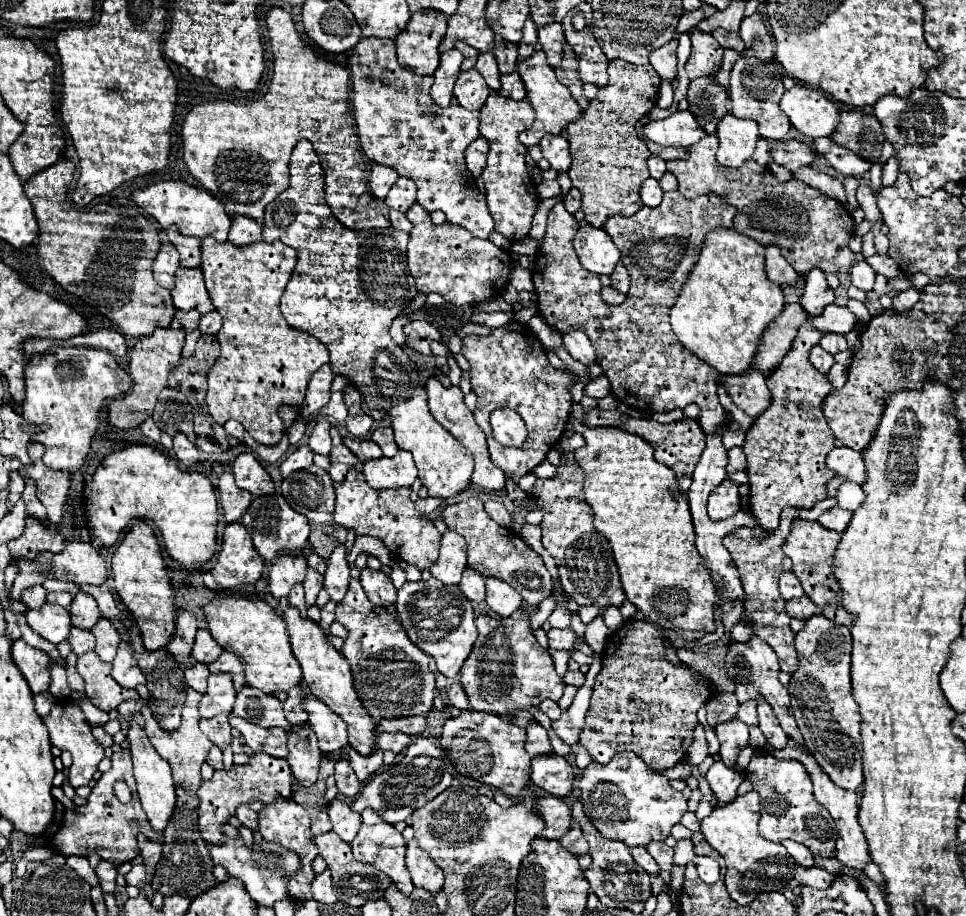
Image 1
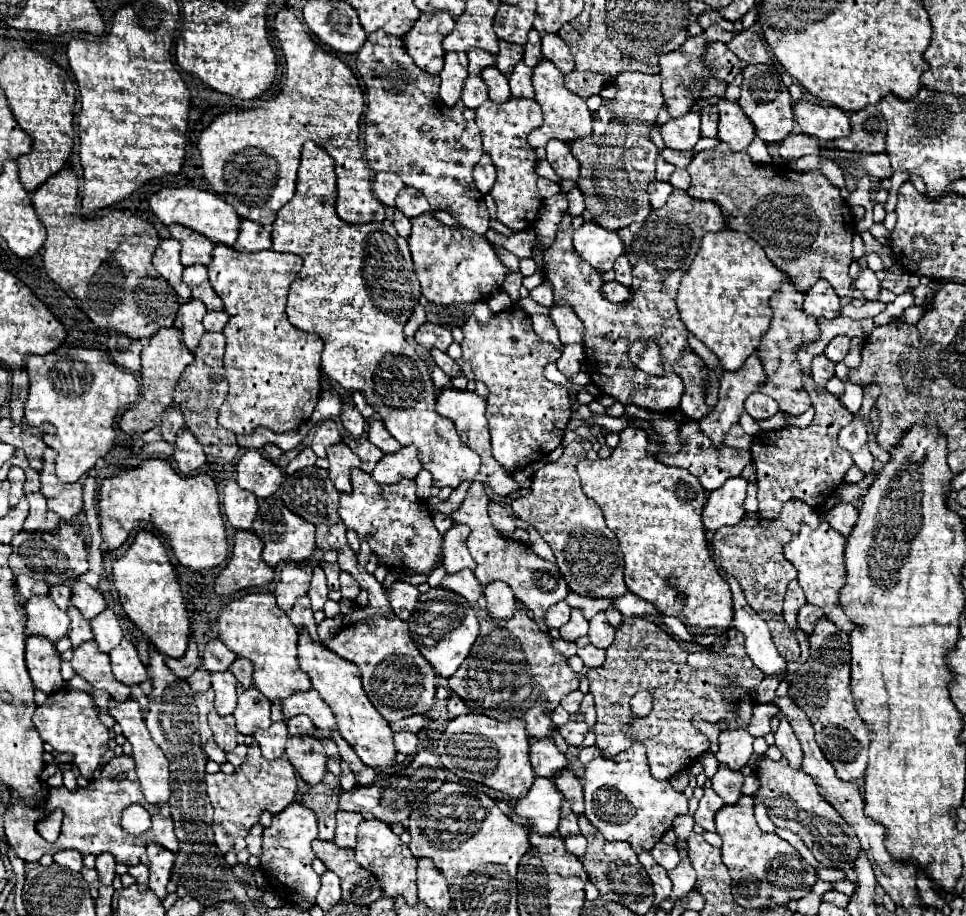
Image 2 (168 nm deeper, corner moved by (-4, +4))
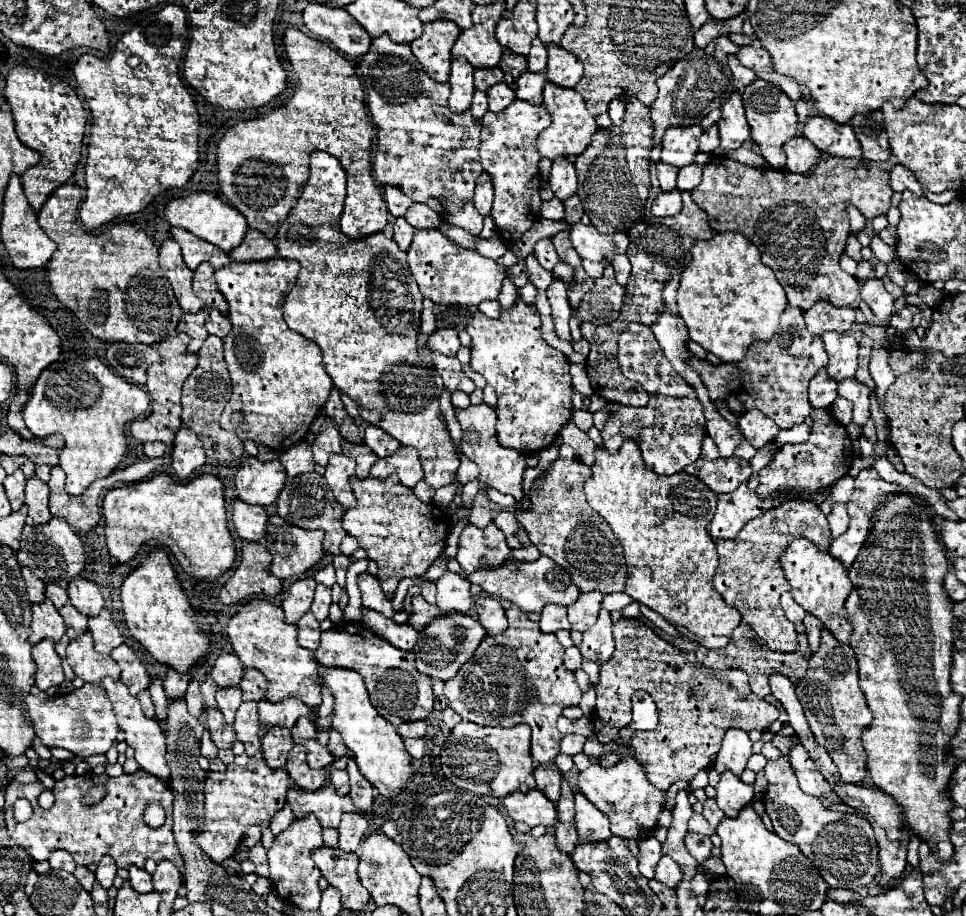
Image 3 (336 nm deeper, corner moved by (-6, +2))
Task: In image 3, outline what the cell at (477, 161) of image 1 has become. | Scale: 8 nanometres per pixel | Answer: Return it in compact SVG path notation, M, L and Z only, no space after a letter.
M482 172L478 182L476 182L476 194L474 194L474 206L482 216L490 214L492 198L494 198L494 188L492 188L490 176L486 172Z

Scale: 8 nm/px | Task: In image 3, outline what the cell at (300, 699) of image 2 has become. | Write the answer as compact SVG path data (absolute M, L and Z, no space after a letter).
M286 698L276 704L270 704L268 700L258 702L258 716L262 728L272 728L272 726L292 728L300 716L308 716L308 714L312 714L312 710L308 706L302 706L302 702L294 698Z

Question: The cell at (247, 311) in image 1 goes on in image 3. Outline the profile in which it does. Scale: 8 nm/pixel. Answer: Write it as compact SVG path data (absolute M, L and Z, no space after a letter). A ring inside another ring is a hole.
M272 258L266 262L250 262L250 264L230 262L230 266L216 270L216 282L230 306L228 318L232 322L232 330L224 338L224 360L228 364L228 372L232 378L232 396L230 402L226 404L220 422L226 430L236 432L238 438L254 440L256 444L268 446L276 452L284 452L286 448L294 446L294 442L302 442L306 438L314 418L320 414L320 408L326 404L328 394L334 388L332 378L322 364L322 354L318 346L302 338L298 332L290 330L282 318L284 298L296 284L298 272L300 264L296 260L284 260L284 258ZM234 412L242 412L244 416L242 424L232 422Z

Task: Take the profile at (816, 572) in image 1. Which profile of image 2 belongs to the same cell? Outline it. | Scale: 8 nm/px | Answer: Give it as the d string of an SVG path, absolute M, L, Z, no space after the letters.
M824 508L818 512L818 516L820 516L818 528L810 528L808 524L802 524L800 532L794 534L792 540L784 546L784 556L798 570L798 582L806 594L806 600L810 604L820 606L824 610L826 618L836 622L840 626L840 630L852 632L856 628L856 624L842 612L842 608L838 604L838 592L844 586L844 544L846 544L846 538L828 526Z

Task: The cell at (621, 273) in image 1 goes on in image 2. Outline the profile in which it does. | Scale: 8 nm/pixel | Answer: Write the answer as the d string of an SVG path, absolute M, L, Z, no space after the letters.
M624 254L618 256L618 260L614 262L614 272L616 272L616 280L620 284L624 284L624 286L632 284L632 266Z

